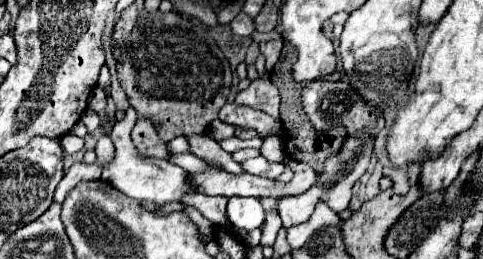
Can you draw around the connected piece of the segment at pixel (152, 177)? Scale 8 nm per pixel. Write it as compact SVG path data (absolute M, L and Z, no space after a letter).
M129 108L125 112L125 118L119 120L113 128L113 144L115 144L115 156L109 164L103 166L101 172L101 180L111 184L115 190L123 192L129 198L135 200L143 200L143 202L153 202L155 206L163 206L167 202L179 202L183 194L195 194L193 186L189 186L187 182L187 172L181 170L179 166L167 162L167 160L159 160L159 158L145 158L137 152L137 148L131 142L131 130L135 126L137 114L133 108Z

